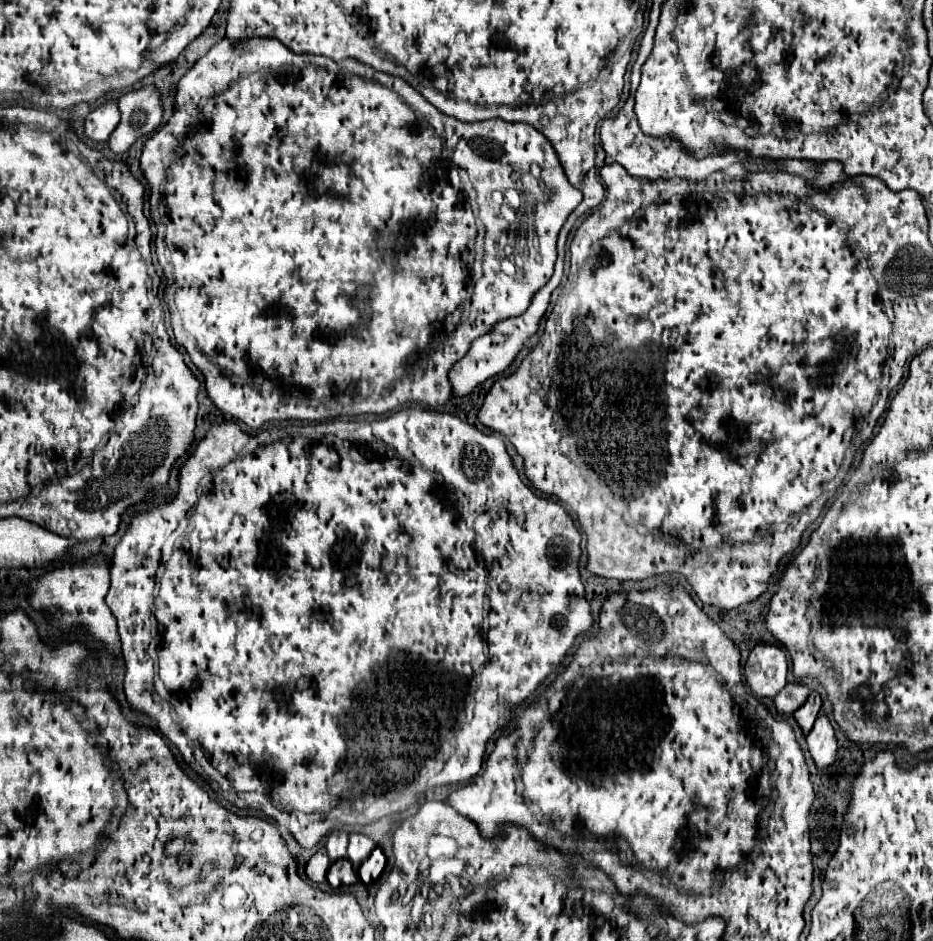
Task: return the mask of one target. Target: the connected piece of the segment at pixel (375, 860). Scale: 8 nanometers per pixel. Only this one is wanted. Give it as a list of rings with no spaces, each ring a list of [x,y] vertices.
[[[376,847],[376,849],[372,851],[372,855],[366,859],[366,863],[362,863],[360,869],[358,869],[360,881],[362,881],[364,885],[372,885],[372,883],[380,877],[384,865],[386,865],[386,857],[384,857],[382,849]]]

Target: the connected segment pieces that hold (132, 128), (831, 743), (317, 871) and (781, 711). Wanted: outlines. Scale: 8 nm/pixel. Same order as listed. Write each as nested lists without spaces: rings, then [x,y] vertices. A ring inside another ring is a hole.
[[[150,85],[150,87],[142,87],[138,91],[132,91],[132,93],[124,93],[118,99],[118,109],[120,109],[122,119],[120,119],[118,127],[114,129],[114,133],[110,135],[108,145],[110,145],[112,153],[124,155],[140,137],[148,137],[160,125],[160,121],[162,121],[162,105],[160,105],[158,89],[154,85]]]
[[[820,715],[810,731],[810,735],[806,737],[808,743],[808,751],[814,759],[814,765],[818,769],[826,769],[834,763],[836,759],[836,735],[834,735],[834,727],[830,723],[830,719],[826,715]]]
[[[320,847],[318,853],[308,861],[306,865],[306,875],[312,883],[322,883],[326,879],[326,871],[330,867],[330,859],[326,855],[326,849]]]
[[[786,685],[774,699],[778,715],[792,715],[808,699],[810,691],[804,685]]]

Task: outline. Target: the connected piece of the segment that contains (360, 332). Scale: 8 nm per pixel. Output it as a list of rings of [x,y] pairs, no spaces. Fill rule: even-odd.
[[[224,37],[202,59],[198,59],[194,63],[194,67],[178,83],[172,117],[168,119],[168,123],[162,129],[158,129],[144,143],[142,157],[140,157],[140,169],[142,169],[142,173],[144,173],[144,177],[146,177],[148,185],[150,185],[150,215],[152,215],[152,219],[166,219],[166,223],[164,223],[166,225],[166,229],[164,229],[164,247],[168,249],[168,261],[172,265],[172,281],[176,285],[174,301],[176,301],[176,307],[178,307],[178,311],[182,315],[182,323],[172,323],[174,339],[176,339],[176,343],[180,347],[184,347],[188,351],[192,363],[206,377],[206,391],[208,391],[208,397],[214,401],[214,405],[222,413],[228,413],[228,415],[236,417],[238,421],[242,421],[250,429],[260,429],[268,421],[284,421],[284,419],[320,421],[320,419],[338,417],[338,415],[360,415],[360,413],[382,415],[382,413],[388,413],[392,409],[400,409],[400,407],[410,405],[410,403],[418,403],[418,405],[424,405],[424,407],[444,405],[452,397],[452,385],[448,381],[448,371],[452,369],[452,365],[456,361],[460,361],[466,355],[466,351],[470,349],[470,343],[474,339],[490,333],[496,323],[524,313],[528,309],[528,305],[530,305],[532,295],[540,287],[546,285],[546,281],[550,279],[550,275],[554,271],[554,263],[556,263],[558,231],[560,231],[562,223],[568,219],[568,215],[582,201],[582,193],[578,193],[568,183],[568,179],[566,179],[566,175],[562,171],[562,165],[560,165],[560,161],[558,161],[550,141],[540,131],[530,127],[528,123],[506,123],[502,119],[488,119],[488,121],[482,121],[482,123],[462,123],[462,121],[458,121],[454,117],[442,115],[418,91],[414,91],[414,87],[410,87],[404,79],[380,73],[380,71],[376,71],[372,67],[362,65],[360,61],[332,61],[332,59],[314,57],[314,55],[294,55],[286,45],[278,43],[276,39],[248,39],[246,43],[240,43],[240,45],[234,47],[230,43],[230,39]],[[438,127],[444,127],[444,133],[440,133]],[[246,145],[248,145],[248,155],[250,157],[232,157],[232,151],[242,151],[242,149],[246,149]],[[493,237],[499,237],[498,241],[493,243]]]

